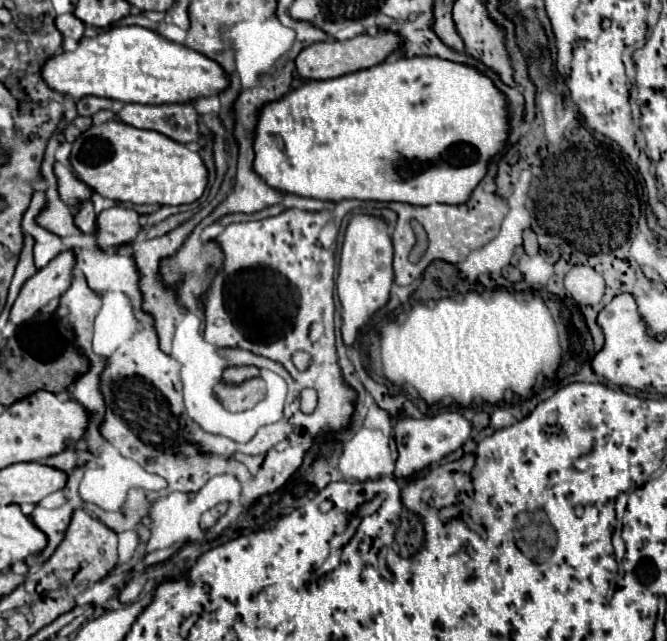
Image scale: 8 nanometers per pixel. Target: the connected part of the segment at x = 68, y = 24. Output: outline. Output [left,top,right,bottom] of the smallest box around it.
[56,14,86,42]

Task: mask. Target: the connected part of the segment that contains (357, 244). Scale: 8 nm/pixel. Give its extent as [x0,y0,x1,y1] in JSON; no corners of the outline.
[336,216,394,346]

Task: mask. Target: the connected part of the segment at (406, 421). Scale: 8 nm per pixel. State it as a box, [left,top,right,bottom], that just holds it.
[394,412,472,480]

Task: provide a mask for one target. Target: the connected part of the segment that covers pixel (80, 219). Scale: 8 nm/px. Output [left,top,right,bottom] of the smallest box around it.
[76,202,98,236]

